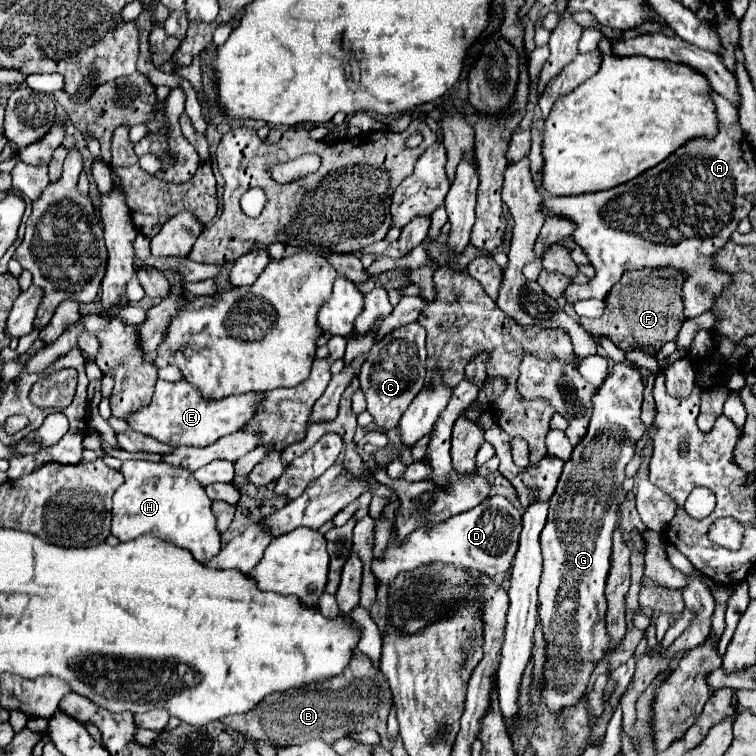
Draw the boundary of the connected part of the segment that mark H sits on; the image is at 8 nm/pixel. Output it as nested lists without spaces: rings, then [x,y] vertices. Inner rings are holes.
[[[126,460],[120,472],[126,482],[112,498],[112,534],[120,542],[152,534],[190,550],[198,562],[206,562],[220,552],[220,534],[216,532],[212,500],[192,472],[146,460]]]

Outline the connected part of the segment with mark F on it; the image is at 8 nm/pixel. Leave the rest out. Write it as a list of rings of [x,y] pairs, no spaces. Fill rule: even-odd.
[[[652,268],[640,272],[624,272],[622,280],[608,292],[606,308],[600,318],[580,318],[580,324],[594,336],[606,336],[622,352],[642,350],[654,356],[666,342],[674,340],[684,316],[682,284],[684,274],[674,268]]]

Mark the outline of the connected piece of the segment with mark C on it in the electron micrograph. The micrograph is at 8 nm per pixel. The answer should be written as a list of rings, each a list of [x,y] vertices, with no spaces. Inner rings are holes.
[[[418,322],[406,324],[392,334],[388,334],[382,342],[372,346],[368,360],[360,370],[360,390],[366,396],[366,410],[374,418],[378,430],[388,432],[398,426],[400,416],[414,400],[414,396],[422,390],[426,374],[426,336],[424,328]]]

